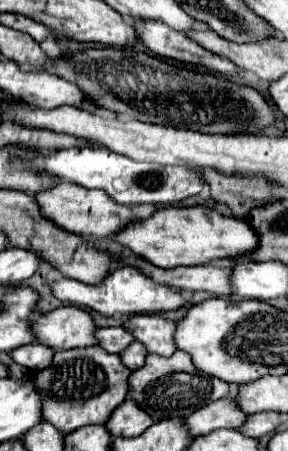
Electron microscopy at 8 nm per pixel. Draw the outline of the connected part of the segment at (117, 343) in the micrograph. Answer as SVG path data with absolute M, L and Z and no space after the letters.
M110 327L110 329L96 329L94 331L98 343L102 345L102 349L106 349L108 353L120 353L122 349L126 349L134 337L132 333L128 333L122 327Z

